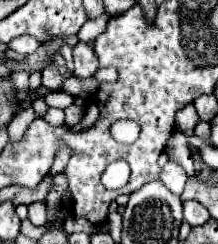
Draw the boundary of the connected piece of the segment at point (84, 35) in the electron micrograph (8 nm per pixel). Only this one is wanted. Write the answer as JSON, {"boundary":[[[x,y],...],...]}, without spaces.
{"boundary":[[[103,17],[95,19],[95,21],[87,21],[81,29],[79,29],[79,41],[91,41],[91,39],[97,39],[97,35],[103,33],[103,29],[107,27],[107,21]]]}

